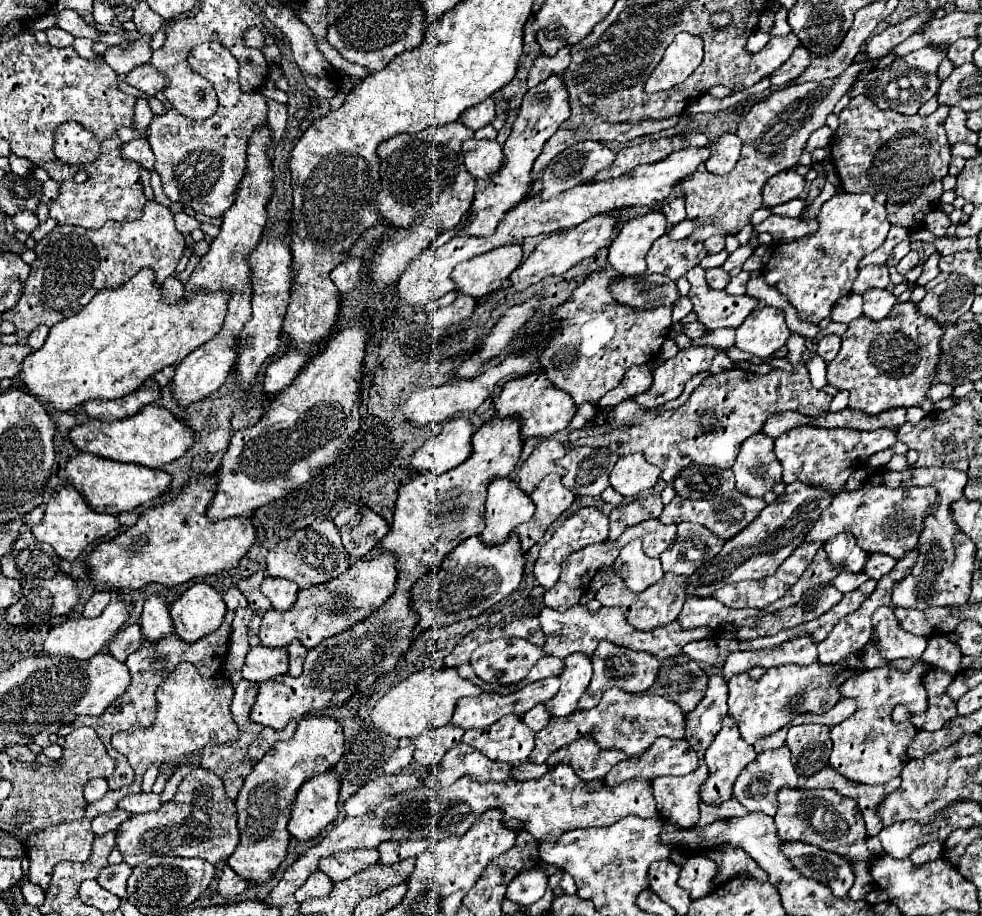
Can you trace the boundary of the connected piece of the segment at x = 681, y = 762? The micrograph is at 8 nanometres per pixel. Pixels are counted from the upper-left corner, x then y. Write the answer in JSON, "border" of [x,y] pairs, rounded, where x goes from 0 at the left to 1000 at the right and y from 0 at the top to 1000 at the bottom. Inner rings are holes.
{"border":[[[671,805],[663,813],[663,818],[659,818],[651,826],[626,835],[618,844],[616,857],[626,859],[647,848],[657,848],[665,853],[671,846],[700,846],[708,842],[710,835],[710,822],[700,807]]]}

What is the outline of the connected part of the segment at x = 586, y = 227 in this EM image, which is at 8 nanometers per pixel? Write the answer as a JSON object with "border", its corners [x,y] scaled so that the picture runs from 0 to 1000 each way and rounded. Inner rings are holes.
{"border":[[[616,233],[614,237],[604,237],[602,241],[596,241],[584,250],[577,250],[577,252],[571,252],[571,254],[563,254],[559,259],[555,259],[547,270],[545,274],[533,285],[533,289],[529,289],[520,300],[518,300],[518,311],[522,313],[524,320],[531,320],[535,318],[539,311],[545,311],[561,300],[571,300],[575,298],[577,294],[581,294],[584,289],[588,289],[590,285],[602,281],[604,276],[608,276],[612,270],[616,270],[622,261],[622,254],[624,254],[624,248],[628,246],[630,237],[626,233]]]}

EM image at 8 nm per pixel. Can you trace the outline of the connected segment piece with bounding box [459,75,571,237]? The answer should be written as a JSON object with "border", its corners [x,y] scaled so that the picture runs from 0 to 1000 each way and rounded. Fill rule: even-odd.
{"border":[[[561,82],[557,88],[549,91],[545,97],[539,97],[535,102],[529,126],[522,134],[522,143],[512,160],[510,182],[498,193],[498,198],[486,198],[480,230],[476,235],[476,241],[467,248],[471,254],[484,257],[484,259],[498,259],[504,254],[514,233],[522,228],[539,211],[541,184],[543,184],[545,174],[549,171],[557,152],[579,130],[579,126],[581,121],[577,112],[577,99],[575,99],[571,84]]]}

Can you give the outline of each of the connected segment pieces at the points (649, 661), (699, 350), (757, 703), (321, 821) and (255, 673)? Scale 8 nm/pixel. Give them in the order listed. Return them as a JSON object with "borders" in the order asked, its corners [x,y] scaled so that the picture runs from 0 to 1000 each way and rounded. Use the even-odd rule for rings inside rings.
{"borders":[[[[612,700],[606,711],[606,717],[604,717],[604,728],[606,728],[604,741],[602,741],[598,757],[594,759],[594,765],[590,765],[590,772],[592,774],[606,772],[610,767],[610,763],[614,761],[614,757],[622,750],[630,750],[638,757],[659,754],[665,748],[665,743],[669,741],[671,726],[673,726],[673,722],[657,711],[643,711],[638,706],[630,706],[630,704],[622,704],[620,700]]],[[[724,377],[693,381],[687,390],[679,392],[673,401],[665,405],[663,425],[655,431],[647,431],[645,438],[653,447],[665,447],[683,436],[689,436],[704,412],[722,405],[724,394],[732,383],[734,383],[732,379],[724,379]]],[[[887,691],[887,698],[883,700],[883,704],[877,711],[867,713],[865,717],[854,722],[852,726],[838,726],[838,724],[830,722],[828,726],[822,726],[822,728],[797,726],[797,728],[781,730],[779,737],[775,737],[773,741],[765,741],[763,737],[746,739],[742,743],[742,778],[740,781],[746,783],[746,787],[751,789],[755,805],[763,813],[769,813],[773,807],[803,791],[810,781],[840,778],[846,772],[850,772],[852,765],[858,763],[854,757],[854,750],[863,741],[863,739],[854,737],[856,733],[881,730],[881,728],[893,730],[893,728],[903,728],[905,724],[907,722],[895,713],[893,695],[891,695],[891,691]]],[[[341,840],[313,850],[300,870],[294,909],[307,918],[323,914],[327,905],[343,894],[343,872],[345,846]]],[[[262,704],[252,711],[249,728],[245,730],[245,737],[252,743],[268,746],[292,733],[294,733],[292,709],[272,709],[270,704]]]]}

